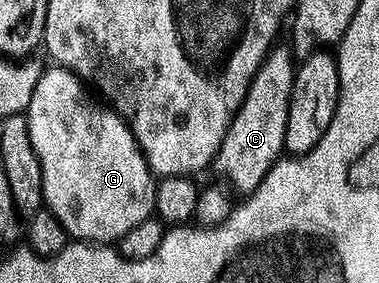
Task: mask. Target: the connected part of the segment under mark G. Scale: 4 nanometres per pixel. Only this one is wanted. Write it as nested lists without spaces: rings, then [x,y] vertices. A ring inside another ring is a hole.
[[[48,66],[37,81],[37,89],[33,89],[25,118],[31,148],[41,171],[43,203],[72,240],[109,245],[126,237],[133,225],[141,225],[141,221],[152,218],[156,176],[147,168],[143,151],[137,145],[131,128],[110,106],[100,102],[83,80],[64,67]]]

